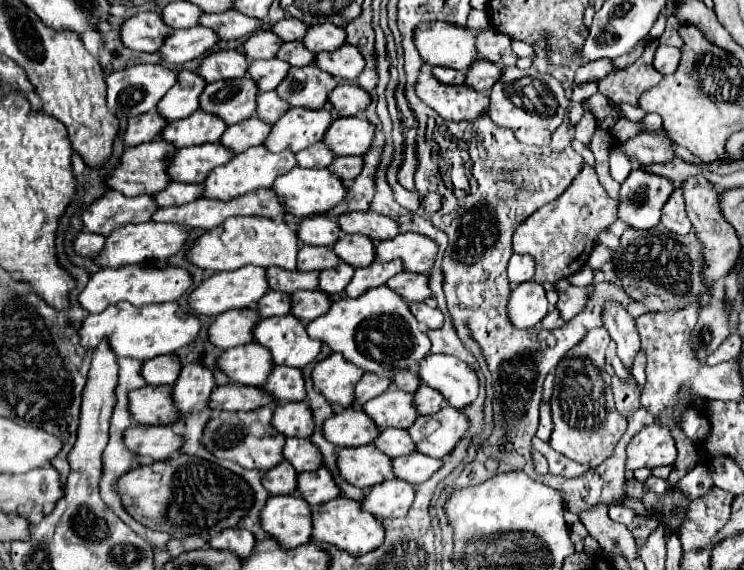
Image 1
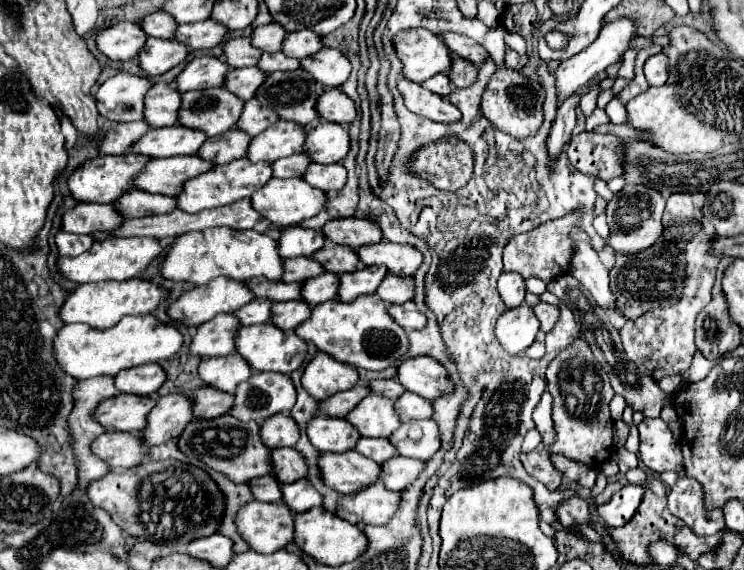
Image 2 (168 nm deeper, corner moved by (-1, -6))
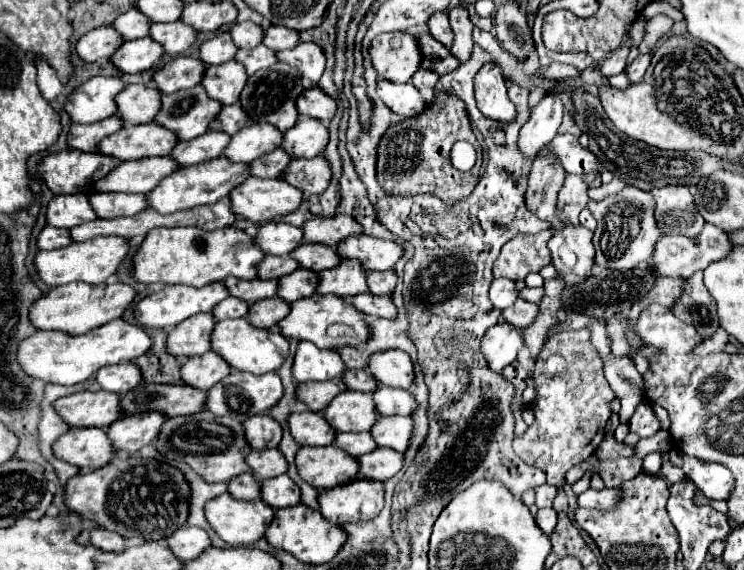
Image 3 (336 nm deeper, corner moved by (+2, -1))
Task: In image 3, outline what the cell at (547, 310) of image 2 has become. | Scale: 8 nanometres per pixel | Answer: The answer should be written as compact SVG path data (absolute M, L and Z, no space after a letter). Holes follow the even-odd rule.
M517 299L515 305L503 309L501 319L517 329L525 329L527 325L531 325L535 321L537 315L537 305L535 303L527 303L523 299Z

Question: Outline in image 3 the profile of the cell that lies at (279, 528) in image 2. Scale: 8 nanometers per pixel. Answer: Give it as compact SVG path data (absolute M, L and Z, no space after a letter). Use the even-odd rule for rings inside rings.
M223 493L205 503L205 519L227 545L251 545L265 535L273 509L261 499L239 501Z

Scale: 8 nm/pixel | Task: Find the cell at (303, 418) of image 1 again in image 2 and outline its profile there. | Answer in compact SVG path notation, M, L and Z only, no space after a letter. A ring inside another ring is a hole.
M276 414L276 416L268 418L268 422L262 424L260 436L264 438L264 444L270 448L296 446L298 438L300 438L300 428L292 416Z

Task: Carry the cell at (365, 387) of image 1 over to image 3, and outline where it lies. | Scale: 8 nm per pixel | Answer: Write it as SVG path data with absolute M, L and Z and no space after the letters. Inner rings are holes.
M329 379L321 383L297 383L295 385L295 399L303 401L309 411L321 411L333 397L345 391L345 383L341 379Z

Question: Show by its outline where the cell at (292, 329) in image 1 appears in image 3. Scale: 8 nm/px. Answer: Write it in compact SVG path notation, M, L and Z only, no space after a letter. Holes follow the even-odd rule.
M239 317L239 319L219 321L213 327L211 351L219 353L227 361L227 365L235 371L247 371L253 375L263 375L269 371L277 371L281 367L281 363L285 361L285 357L289 353L289 343L279 331L275 331L275 329L253 329L253 325L249 325L249 321L245 317Z

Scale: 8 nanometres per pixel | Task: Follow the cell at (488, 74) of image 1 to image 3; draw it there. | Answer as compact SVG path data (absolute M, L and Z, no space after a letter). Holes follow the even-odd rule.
M417 33L417 43L423 57L421 59L423 69L431 69L431 71L437 71L437 75L443 75L459 67L457 57L453 57L451 51L439 41L435 41L429 33Z

